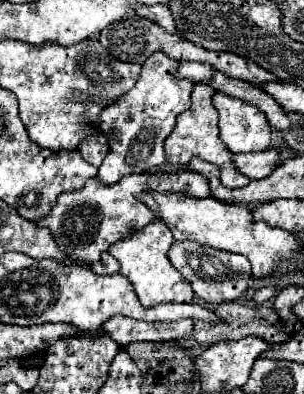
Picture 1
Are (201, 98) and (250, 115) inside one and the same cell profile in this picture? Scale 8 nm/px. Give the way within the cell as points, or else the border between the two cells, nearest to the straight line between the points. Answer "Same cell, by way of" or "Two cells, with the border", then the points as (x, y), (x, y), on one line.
Two cells, with the border (216, 90), (216, 94), (213, 96), (212, 103), (218, 112), (219, 136), (221, 137), (222, 143), (225, 144), (225, 146), (234, 155)

